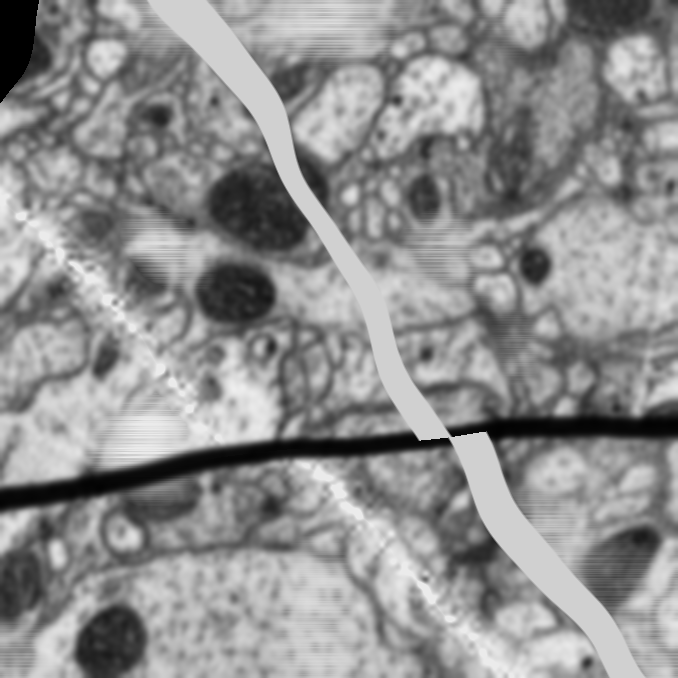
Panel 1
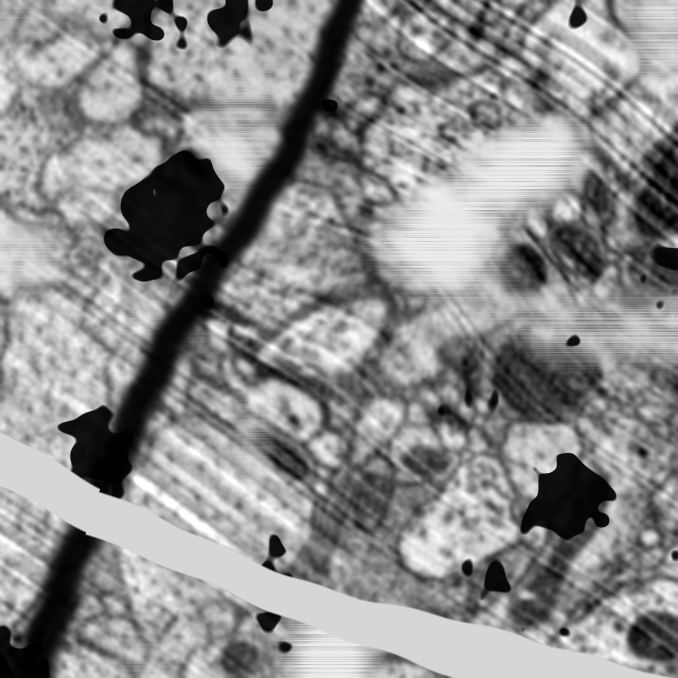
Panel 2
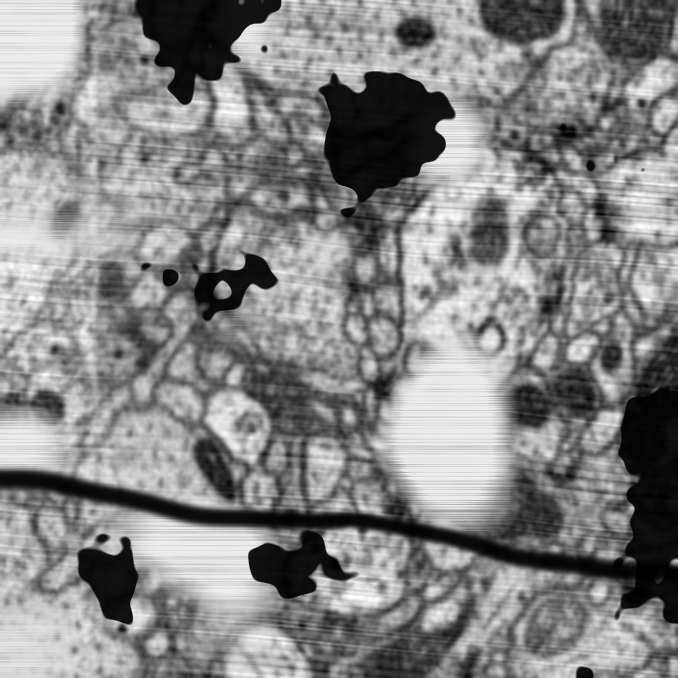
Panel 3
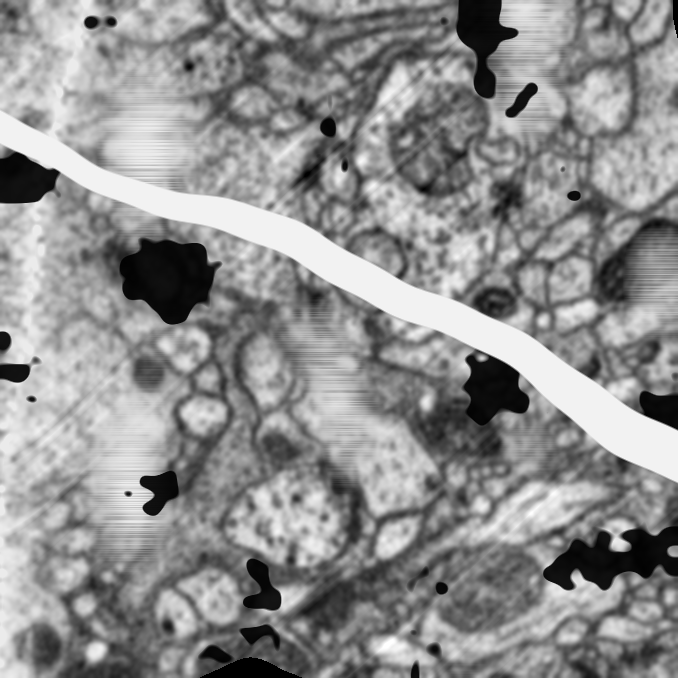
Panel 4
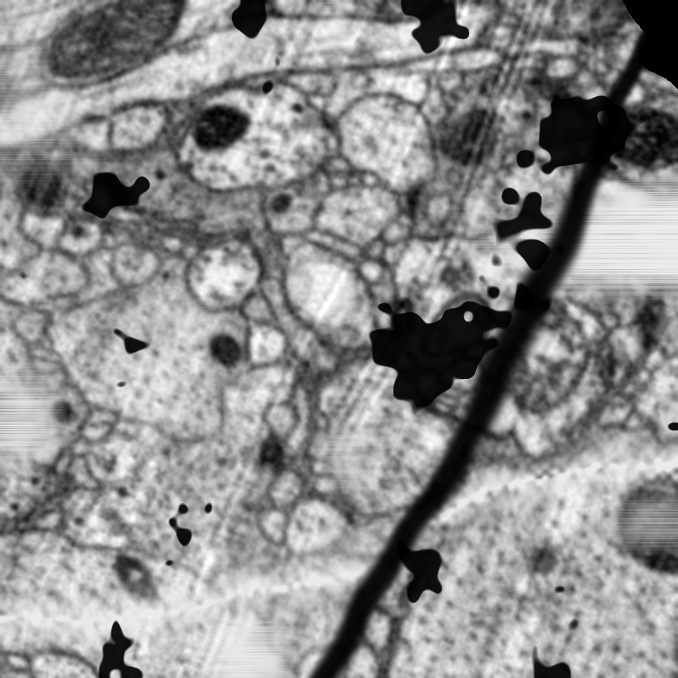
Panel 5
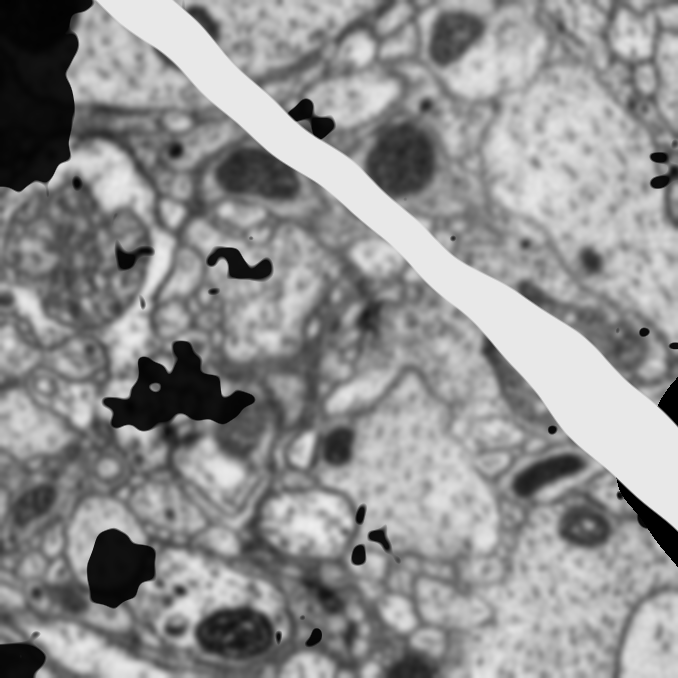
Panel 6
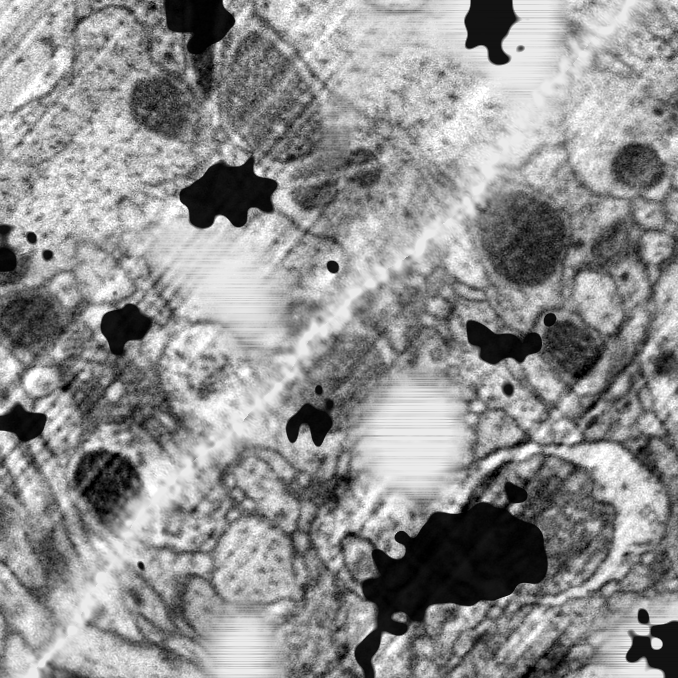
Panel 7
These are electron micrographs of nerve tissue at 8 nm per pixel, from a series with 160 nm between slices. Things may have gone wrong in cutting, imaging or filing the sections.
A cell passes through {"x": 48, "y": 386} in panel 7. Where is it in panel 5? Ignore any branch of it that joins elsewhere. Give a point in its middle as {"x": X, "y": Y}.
{"x": 94, "y": 134}

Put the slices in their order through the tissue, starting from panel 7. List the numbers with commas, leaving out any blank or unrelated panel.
7, 6, 5, 4, 3, 2, 1

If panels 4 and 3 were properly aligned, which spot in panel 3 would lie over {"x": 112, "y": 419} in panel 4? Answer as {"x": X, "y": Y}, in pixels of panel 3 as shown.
{"x": 176, "y": 491}

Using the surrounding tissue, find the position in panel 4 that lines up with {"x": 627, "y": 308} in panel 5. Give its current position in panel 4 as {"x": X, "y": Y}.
{"x": 554, "y": 107}

